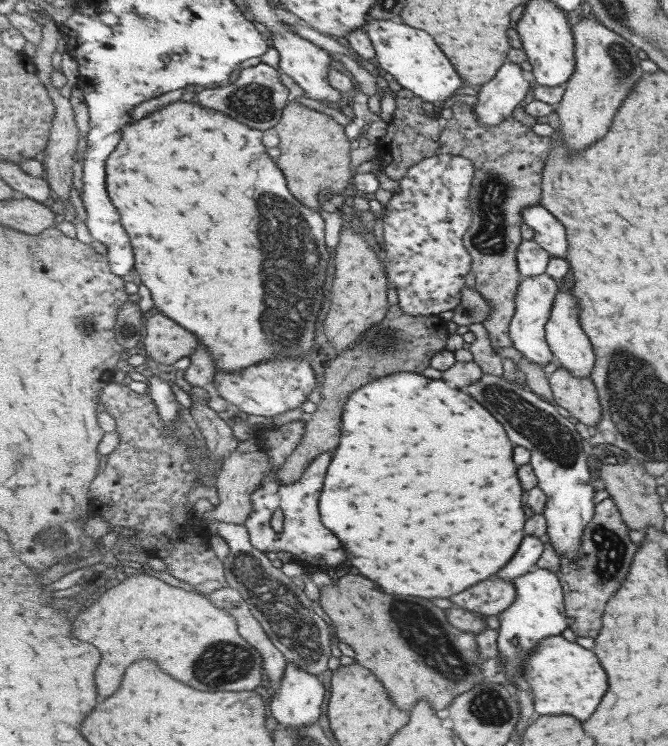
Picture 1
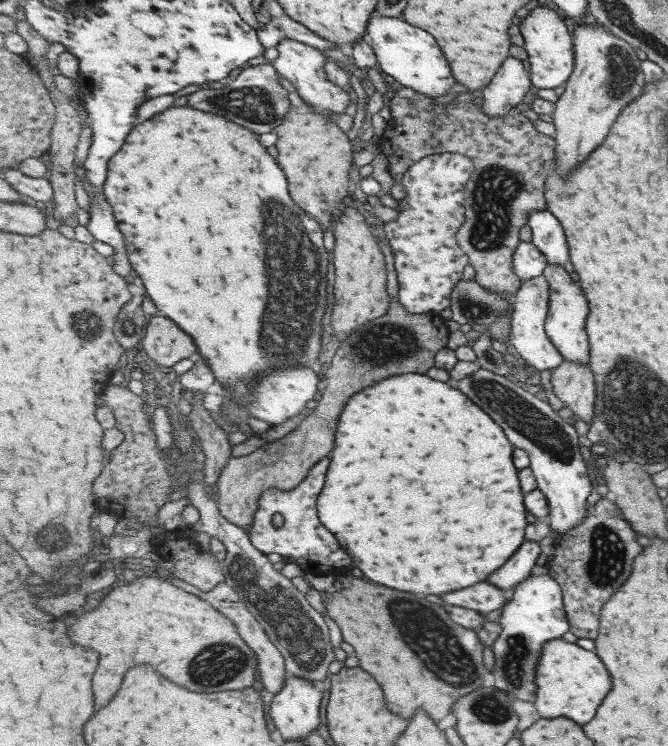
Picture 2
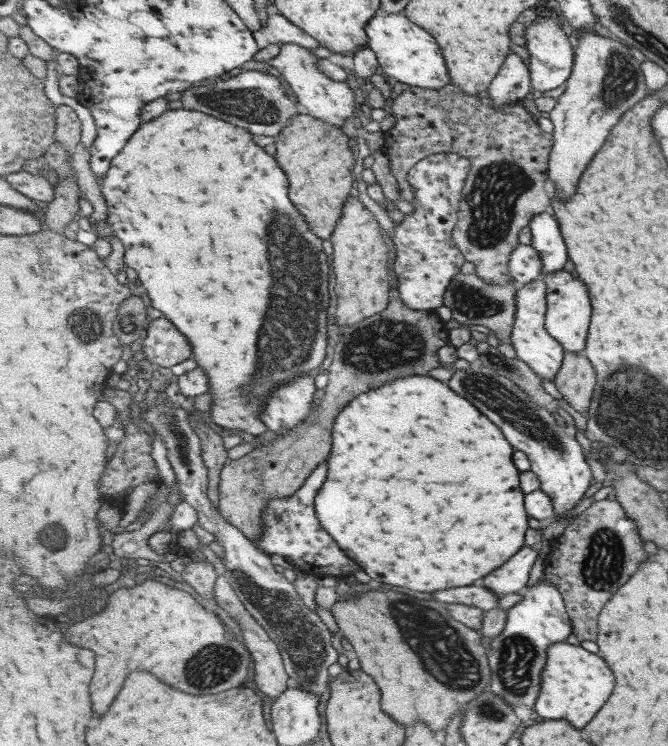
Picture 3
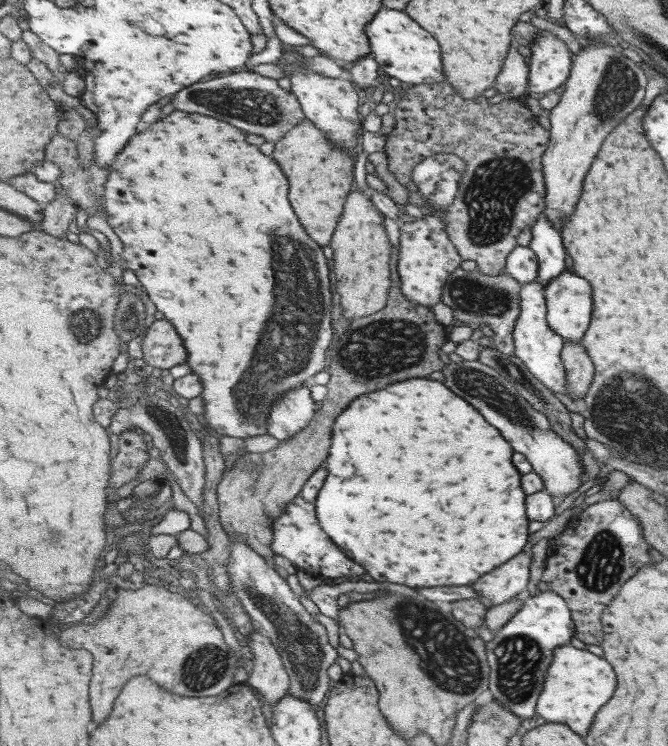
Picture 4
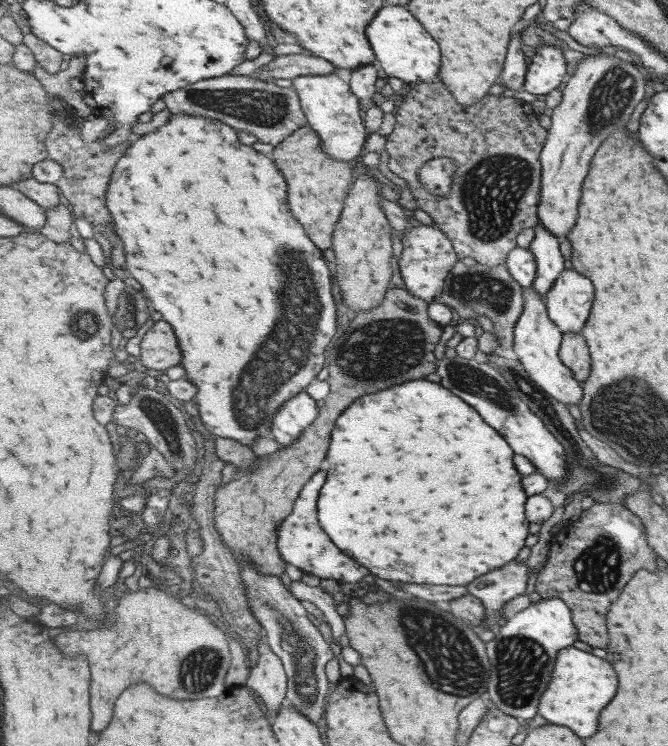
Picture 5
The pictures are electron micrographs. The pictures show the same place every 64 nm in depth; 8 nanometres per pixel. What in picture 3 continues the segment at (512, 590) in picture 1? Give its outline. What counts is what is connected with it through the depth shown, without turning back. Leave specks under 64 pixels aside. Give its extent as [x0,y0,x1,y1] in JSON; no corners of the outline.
[433,586,499,611]

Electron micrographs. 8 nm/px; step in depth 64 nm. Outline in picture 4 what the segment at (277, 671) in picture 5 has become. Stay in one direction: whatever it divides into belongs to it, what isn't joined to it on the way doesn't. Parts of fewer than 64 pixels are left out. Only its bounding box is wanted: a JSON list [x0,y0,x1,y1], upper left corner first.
[245,628,291,705]

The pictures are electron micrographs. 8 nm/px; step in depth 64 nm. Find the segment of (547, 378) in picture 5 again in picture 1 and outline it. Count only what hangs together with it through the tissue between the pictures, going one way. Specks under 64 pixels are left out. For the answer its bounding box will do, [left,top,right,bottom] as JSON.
[510,274,559,367]

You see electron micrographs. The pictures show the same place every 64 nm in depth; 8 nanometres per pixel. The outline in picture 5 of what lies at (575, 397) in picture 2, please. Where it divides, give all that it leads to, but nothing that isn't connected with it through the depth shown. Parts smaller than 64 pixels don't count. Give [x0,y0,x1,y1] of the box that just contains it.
[560,334,592,384]

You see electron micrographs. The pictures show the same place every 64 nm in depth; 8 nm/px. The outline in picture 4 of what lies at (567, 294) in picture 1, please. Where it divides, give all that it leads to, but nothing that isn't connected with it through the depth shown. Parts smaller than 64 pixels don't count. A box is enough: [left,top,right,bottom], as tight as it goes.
[545,271,593,343]

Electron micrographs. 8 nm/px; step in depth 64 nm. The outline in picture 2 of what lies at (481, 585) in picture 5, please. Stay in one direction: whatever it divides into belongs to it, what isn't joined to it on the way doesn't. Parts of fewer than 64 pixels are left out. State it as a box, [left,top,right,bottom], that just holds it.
[489,540,541,592]

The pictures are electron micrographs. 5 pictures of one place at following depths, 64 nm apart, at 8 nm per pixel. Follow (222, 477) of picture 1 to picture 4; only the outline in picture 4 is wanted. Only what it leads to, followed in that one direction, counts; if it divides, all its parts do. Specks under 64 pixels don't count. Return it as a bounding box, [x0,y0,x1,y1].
[218,287,450,564]

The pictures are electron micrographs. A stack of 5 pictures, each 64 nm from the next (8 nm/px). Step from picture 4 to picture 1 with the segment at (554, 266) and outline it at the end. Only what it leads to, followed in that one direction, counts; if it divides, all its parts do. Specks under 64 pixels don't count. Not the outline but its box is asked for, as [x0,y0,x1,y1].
[523,206,569,258]

